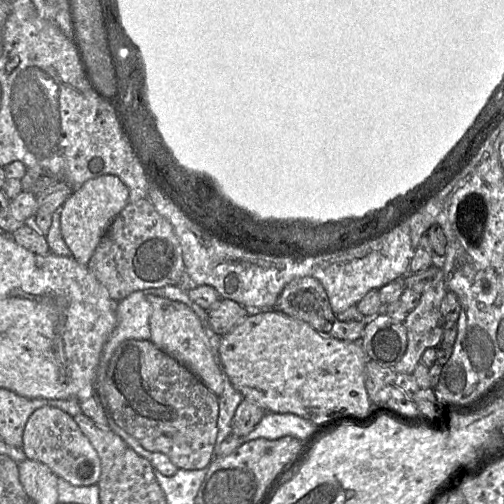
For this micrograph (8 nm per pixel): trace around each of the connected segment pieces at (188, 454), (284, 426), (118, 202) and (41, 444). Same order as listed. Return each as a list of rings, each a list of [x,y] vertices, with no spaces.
[[[150,340],[122,342],[110,359],[104,393],[115,423],[149,452],[165,454],[178,469],[207,468],[214,458],[219,397]]]
[[[267,412],[256,428],[243,438],[243,444],[260,438],[277,440],[292,436],[300,441],[306,438],[315,427],[315,423],[290,413]]]
[[[114,175],[91,179],[74,190],[61,207],[61,233],[80,264],[88,265],[96,247],[113,220],[129,203],[129,190]]]
[[[44,406],[29,417],[22,448],[28,459],[46,464],[57,476],[74,486],[90,486],[99,481],[101,459],[98,453],[74,418],[57,407]]]

